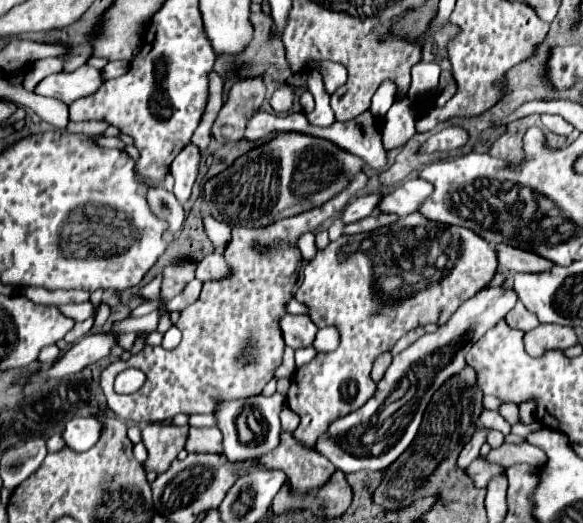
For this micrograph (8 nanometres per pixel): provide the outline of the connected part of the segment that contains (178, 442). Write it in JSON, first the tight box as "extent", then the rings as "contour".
{"extent":[142,423,188,473],"contour":[[[152,423],[142,429],[142,441],[148,449],[148,459],[144,463],[146,471],[162,473],[170,467],[176,455],[184,449],[188,437],[188,427],[176,427],[172,423]]]}

